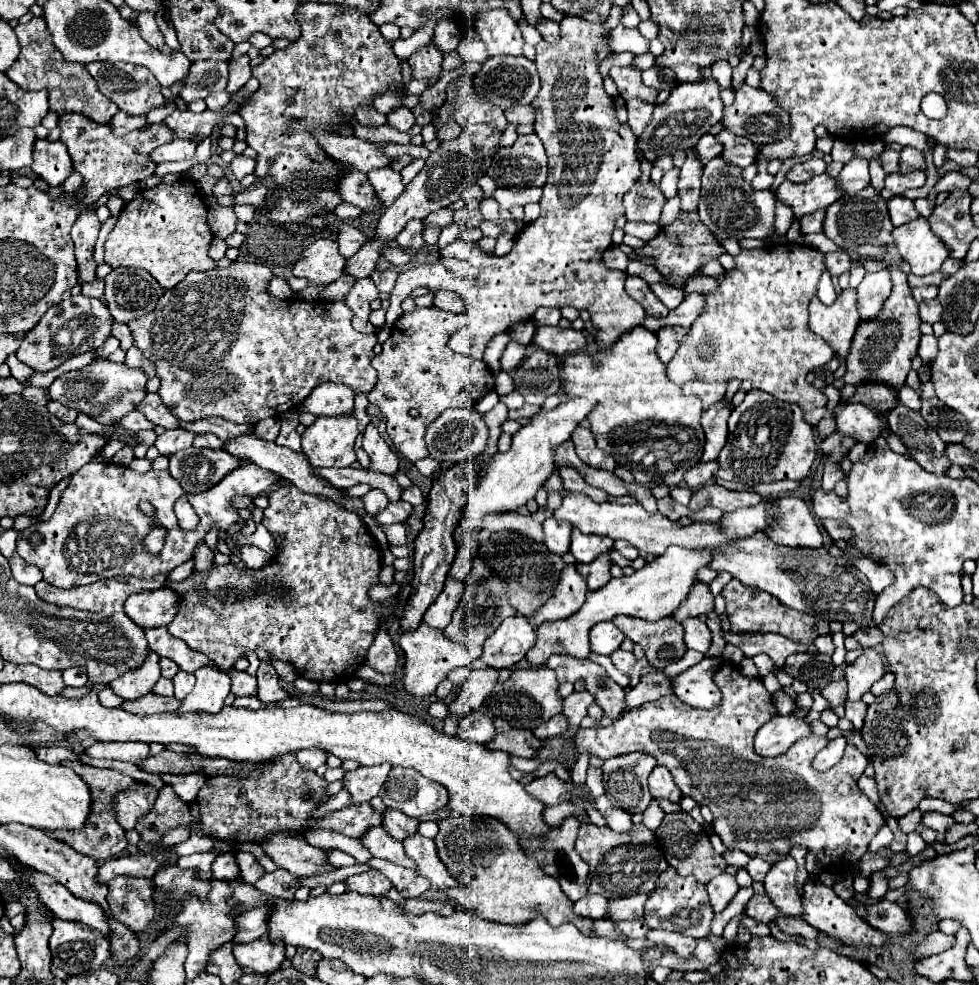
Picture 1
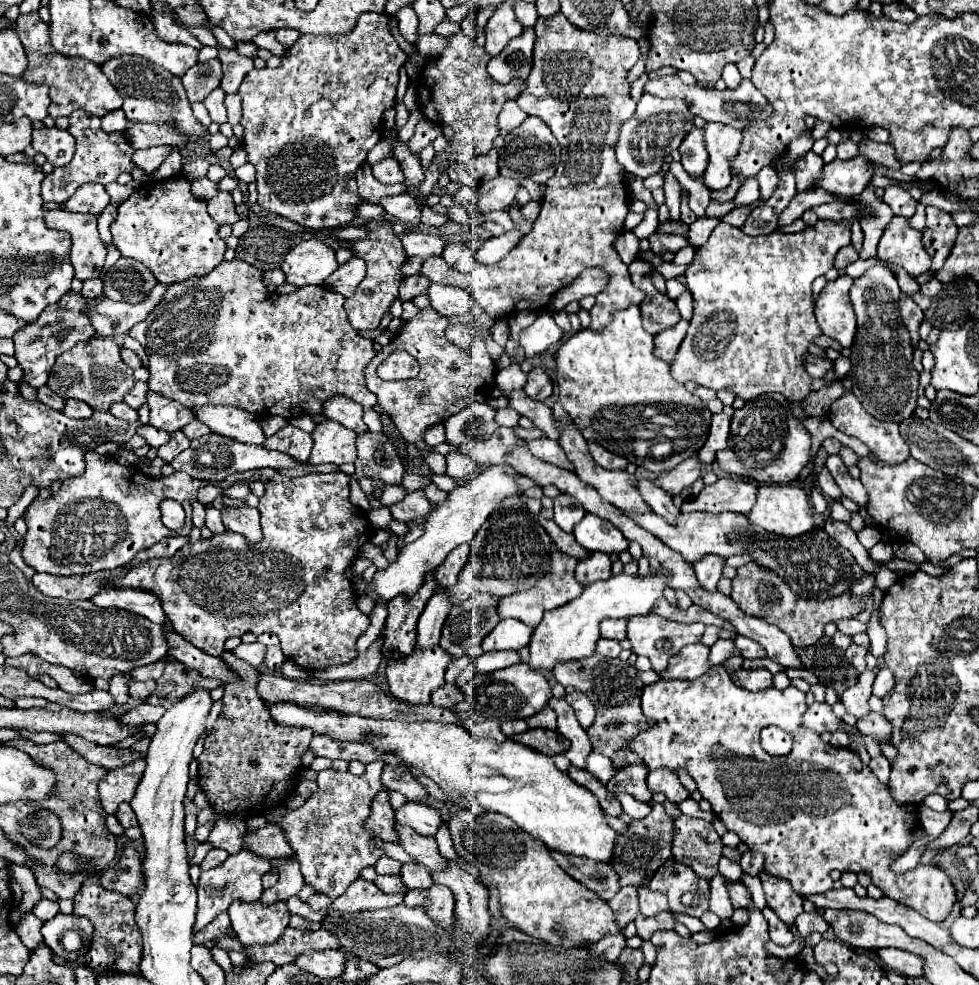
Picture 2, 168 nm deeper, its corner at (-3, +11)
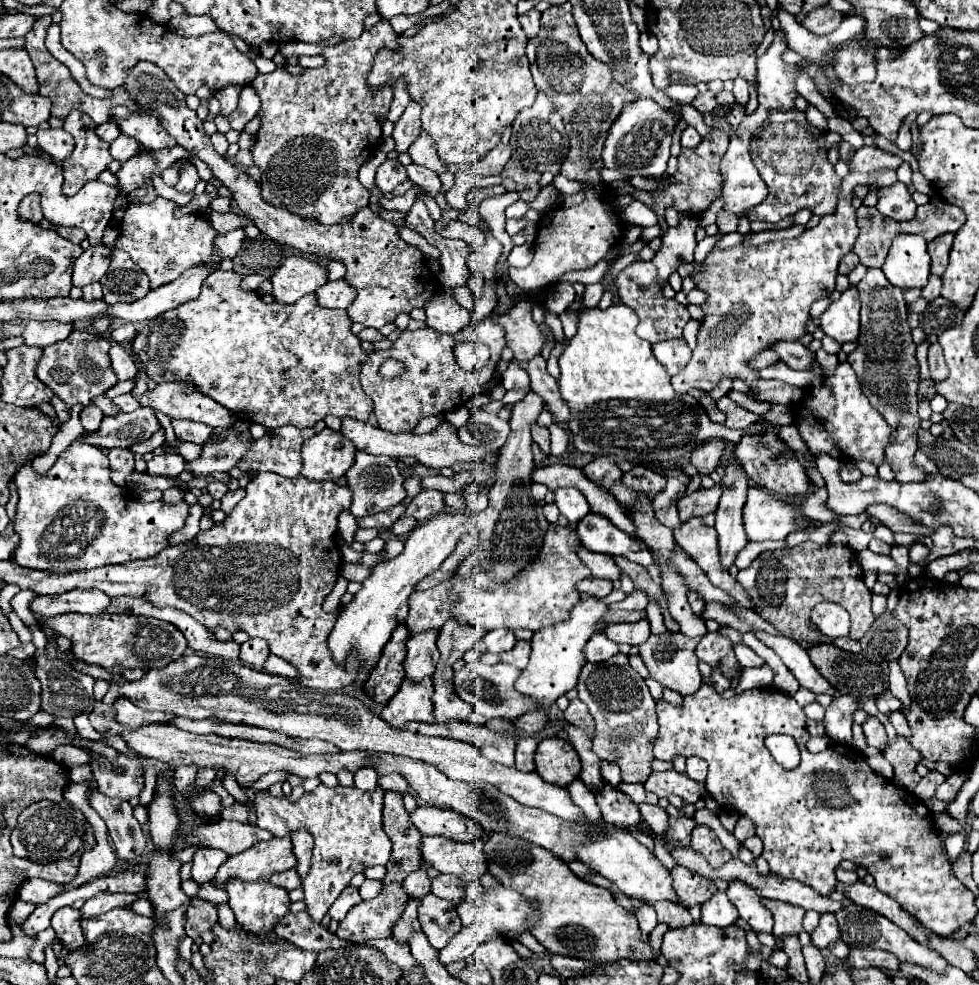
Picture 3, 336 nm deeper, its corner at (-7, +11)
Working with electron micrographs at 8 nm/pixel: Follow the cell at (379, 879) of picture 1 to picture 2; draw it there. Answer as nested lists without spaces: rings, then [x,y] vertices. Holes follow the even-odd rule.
[[[358,879],[354,881],[344,895],[332,901],[332,909],[340,913],[354,913],[354,911],[368,911],[368,909],[384,909],[403,903],[405,894],[382,893],[372,881]]]

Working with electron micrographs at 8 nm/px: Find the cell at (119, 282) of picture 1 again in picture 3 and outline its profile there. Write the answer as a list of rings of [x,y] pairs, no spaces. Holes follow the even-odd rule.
[[[112,251],[112,263],[106,277],[100,279],[104,289],[104,299],[112,303],[132,303],[150,291],[148,275],[130,259],[128,253]]]

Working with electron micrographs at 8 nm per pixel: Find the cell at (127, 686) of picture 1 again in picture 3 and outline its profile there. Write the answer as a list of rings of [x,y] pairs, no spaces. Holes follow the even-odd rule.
[[[116,697],[114,709],[116,709],[116,721],[126,723],[130,727],[138,727],[138,725],[144,725],[144,723],[150,723],[150,721],[168,721],[172,717],[172,715],[166,715],[166,713],[142,711],[126,697]]]

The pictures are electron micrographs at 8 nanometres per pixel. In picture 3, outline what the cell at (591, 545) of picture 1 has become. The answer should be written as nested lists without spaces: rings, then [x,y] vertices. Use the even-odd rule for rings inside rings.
[[[588,513],[578,523],[576,533],[580,543],[594,553],[604,553],[610,557],[622,555],[644,567],[654,563],[650,551],[642,541],[632,541],[632,537],[626,537],[626,533],[622,533],[618,527],[610,525],[606,517],[598,517],[596,513]]]

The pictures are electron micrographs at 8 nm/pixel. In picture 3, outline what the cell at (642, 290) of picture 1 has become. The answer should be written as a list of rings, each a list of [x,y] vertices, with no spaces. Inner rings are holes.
[[[680,213],[680,221],[676,227],[668,227],[668,231],[662,235],[662,249],[654,255],[652,261],[636,261],[632,265],[628,265],[620,275],[618,275],[618,285],[616,285],[616,293],[620,297],[624,297],[624,301],[638,313],[640,323],[636,327],[638,337],[650,341],[650,343],[658,343],[670,337],[680,337],[682,335],[682,327],[686,325],[686,321],[690,319],[690,313],[686,311],[684,305],[676,303],[676,301],[668,301],[662,297],[662,283],[668,281],[670,273],[674,273],[678,269],[678,265],[682,263],[690,263],[694,259],[694,250],[697,245],[695,231],[698,225],[696,217],[686,217]]]

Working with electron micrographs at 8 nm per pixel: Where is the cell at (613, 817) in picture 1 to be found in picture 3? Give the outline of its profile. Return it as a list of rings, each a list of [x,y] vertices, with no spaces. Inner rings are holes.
[[[640,803],[638,805],[640,813],[642,813],[642,819],[652,827],[654,833],[662,835],[666,831],[666,825],[668,825],[668,817],[666,817],[666,811],[660,807],[660,805],[648,805],[648,803]]]

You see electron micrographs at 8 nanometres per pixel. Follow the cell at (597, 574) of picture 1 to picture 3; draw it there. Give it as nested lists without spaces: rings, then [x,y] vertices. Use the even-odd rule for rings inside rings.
[[[586,577],[576,585],[576,589],[580,593],[588,593],[588,595],[594,595],[594,597],[606,597],[612,591],[612,581],[600,579],[600,577]]]

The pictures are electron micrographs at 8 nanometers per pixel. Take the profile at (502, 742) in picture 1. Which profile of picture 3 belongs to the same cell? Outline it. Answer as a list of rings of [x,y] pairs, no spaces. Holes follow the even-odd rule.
[[[558,737],[542,739],[536,749],[536,773],[554,785],[570,785],[580,773],[580,759],[574,747]]]

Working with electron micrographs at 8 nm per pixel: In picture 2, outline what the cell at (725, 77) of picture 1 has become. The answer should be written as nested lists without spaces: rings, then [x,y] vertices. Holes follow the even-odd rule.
[[[728,63],[728,65],[724,67],[722,79],[726,81],[726,85],[728,85],[730,89],[736,89],[736,87],[740,85],[740,81],[742,81],[742,77],[740,77],[740,73],[738,73],[738,69],[736,69],[734,63]]]

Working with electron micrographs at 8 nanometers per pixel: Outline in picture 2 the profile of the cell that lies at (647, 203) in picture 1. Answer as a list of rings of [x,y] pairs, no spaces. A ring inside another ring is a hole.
[[[646,209],[644,213],[644,221],[632,229],[632,233],[638,237],[638,239],[648,239],[652,233],[656,233],[658,229],[658,213],[654,209]]]

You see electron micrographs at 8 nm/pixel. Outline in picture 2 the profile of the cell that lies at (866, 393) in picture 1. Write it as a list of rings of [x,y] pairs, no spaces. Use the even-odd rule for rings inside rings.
[[[870,267],[864,275],[854,279],[850,299],[858,317],[858,331],[850,347],[852,369],[848,373],[852,391],[864,409],[880,421],[896,423],[912,417],[918,405],[918,371],[912,367],[914,347],[898,313],[898,297],[900,287],[894,273],[886,267]]]

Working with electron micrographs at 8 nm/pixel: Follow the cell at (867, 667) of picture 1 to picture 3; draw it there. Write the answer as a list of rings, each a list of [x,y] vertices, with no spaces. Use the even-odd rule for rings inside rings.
[[[868,715],[868,719],[866,719],[866,723],[862,725],[862,729],[864,729],[864,735],[866,735],[866,743],[882,751],[882,745],[886,745],[888,737],[886,737],[884,725],[878,721],[878,717]]]

